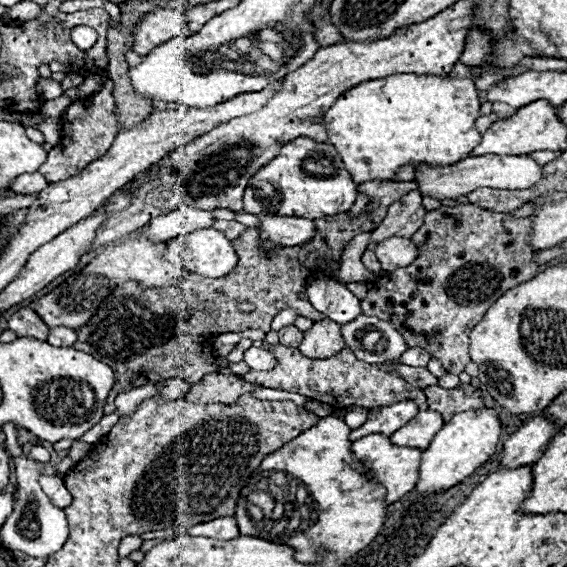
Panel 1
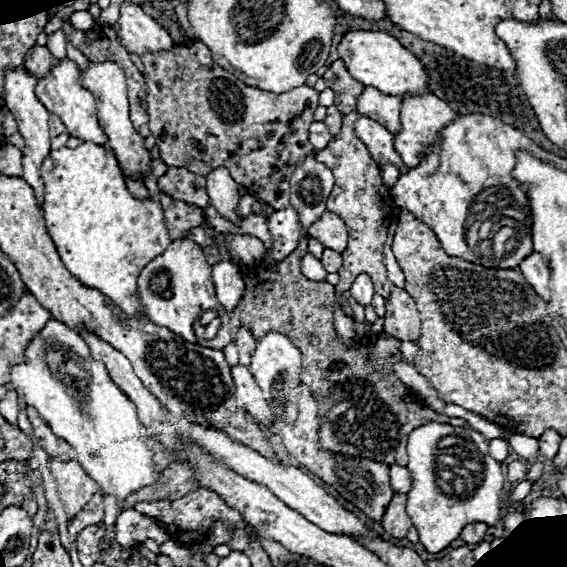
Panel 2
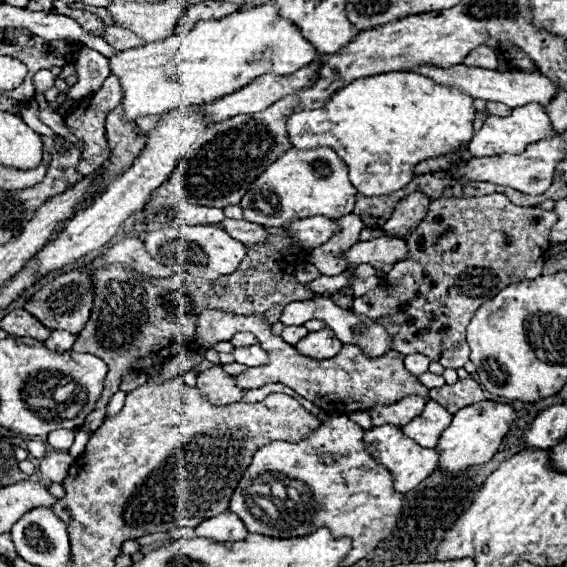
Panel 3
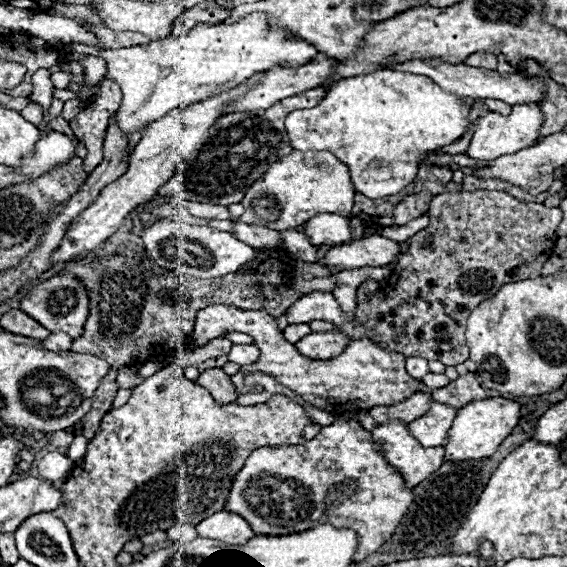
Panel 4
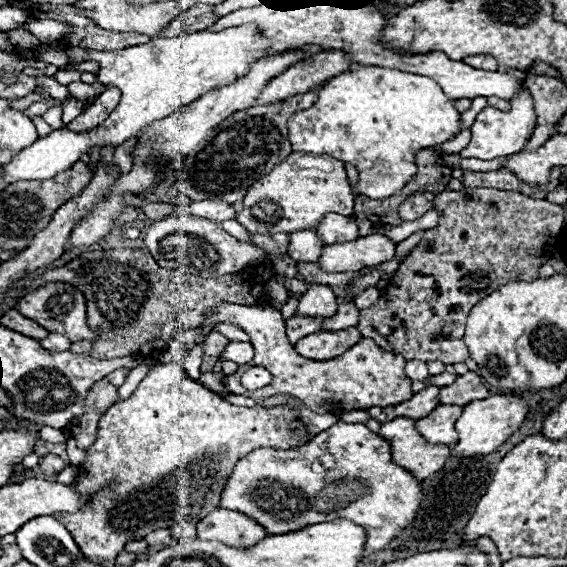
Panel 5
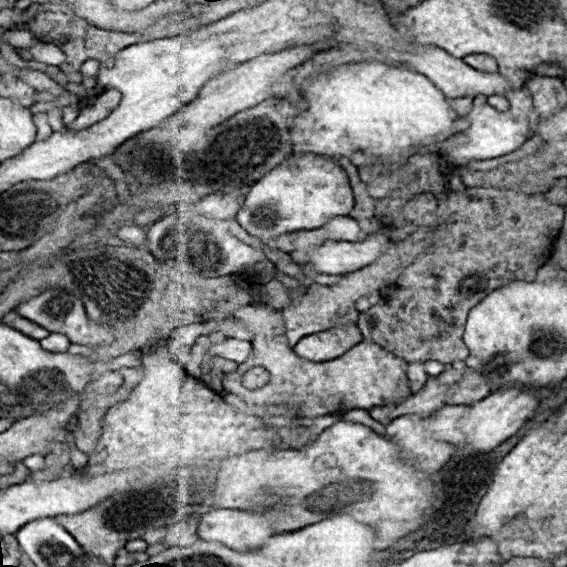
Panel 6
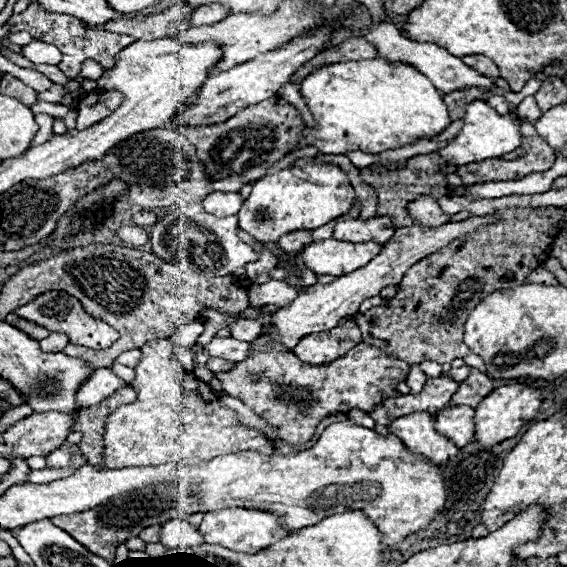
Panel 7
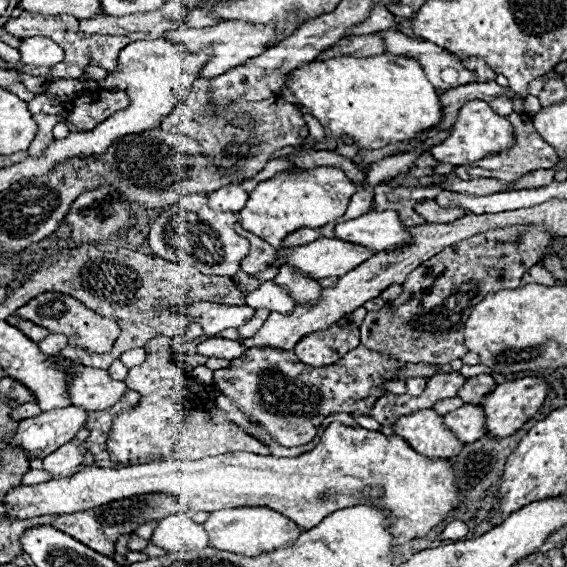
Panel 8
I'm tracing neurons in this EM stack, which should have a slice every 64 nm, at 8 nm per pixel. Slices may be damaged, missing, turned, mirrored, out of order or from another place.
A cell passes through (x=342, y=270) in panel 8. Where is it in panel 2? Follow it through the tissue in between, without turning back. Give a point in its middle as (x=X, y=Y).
(x=225, y=193)

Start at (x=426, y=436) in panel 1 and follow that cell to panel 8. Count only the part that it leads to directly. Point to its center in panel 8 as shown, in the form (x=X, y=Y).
(x=470, y=422)

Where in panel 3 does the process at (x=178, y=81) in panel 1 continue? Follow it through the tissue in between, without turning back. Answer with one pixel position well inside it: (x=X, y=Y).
(x=219, y=57)

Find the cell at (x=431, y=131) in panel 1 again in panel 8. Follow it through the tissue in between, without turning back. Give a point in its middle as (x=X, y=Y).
(x=383, y=100)

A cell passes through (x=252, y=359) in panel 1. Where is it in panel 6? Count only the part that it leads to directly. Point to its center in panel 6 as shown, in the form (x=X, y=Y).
(x=233, y=350)

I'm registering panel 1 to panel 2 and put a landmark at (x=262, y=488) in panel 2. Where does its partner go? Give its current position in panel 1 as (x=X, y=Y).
(x=94, y=204)

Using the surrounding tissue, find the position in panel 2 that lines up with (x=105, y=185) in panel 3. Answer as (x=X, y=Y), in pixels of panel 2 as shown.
(x=241, y=483)

